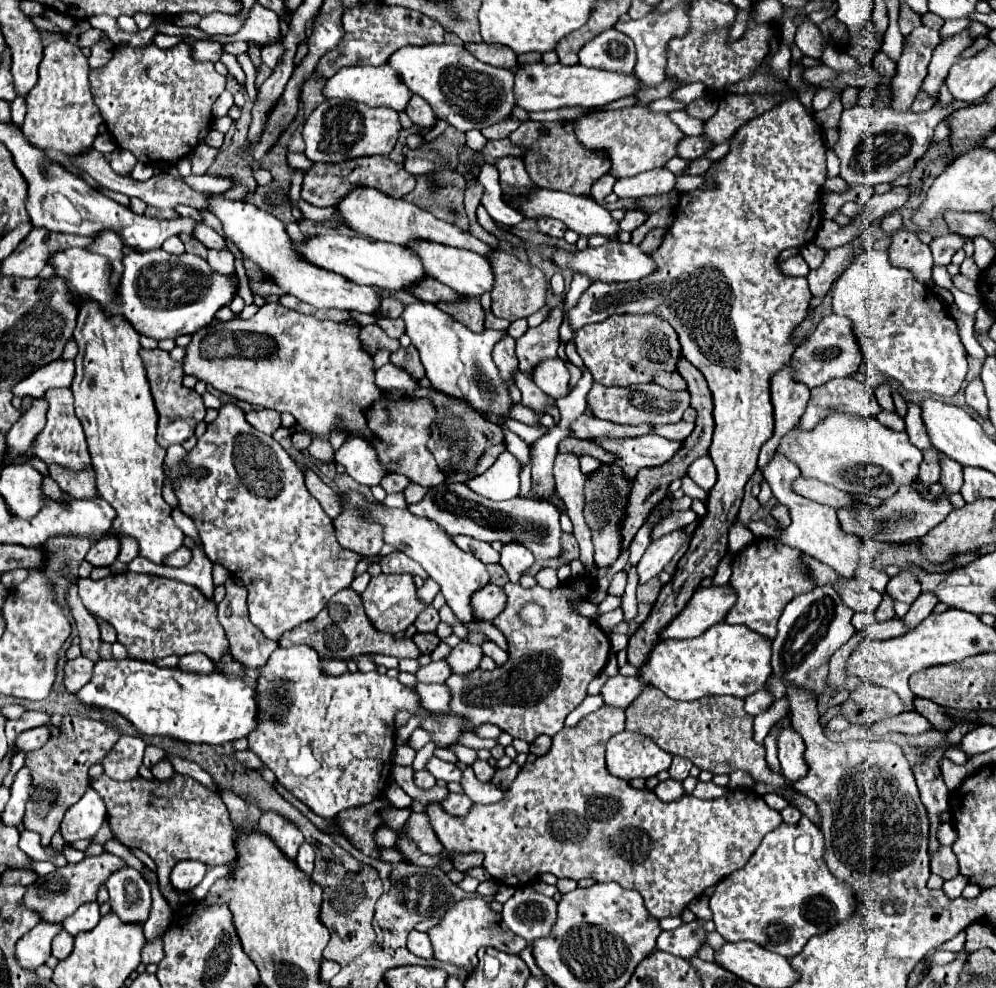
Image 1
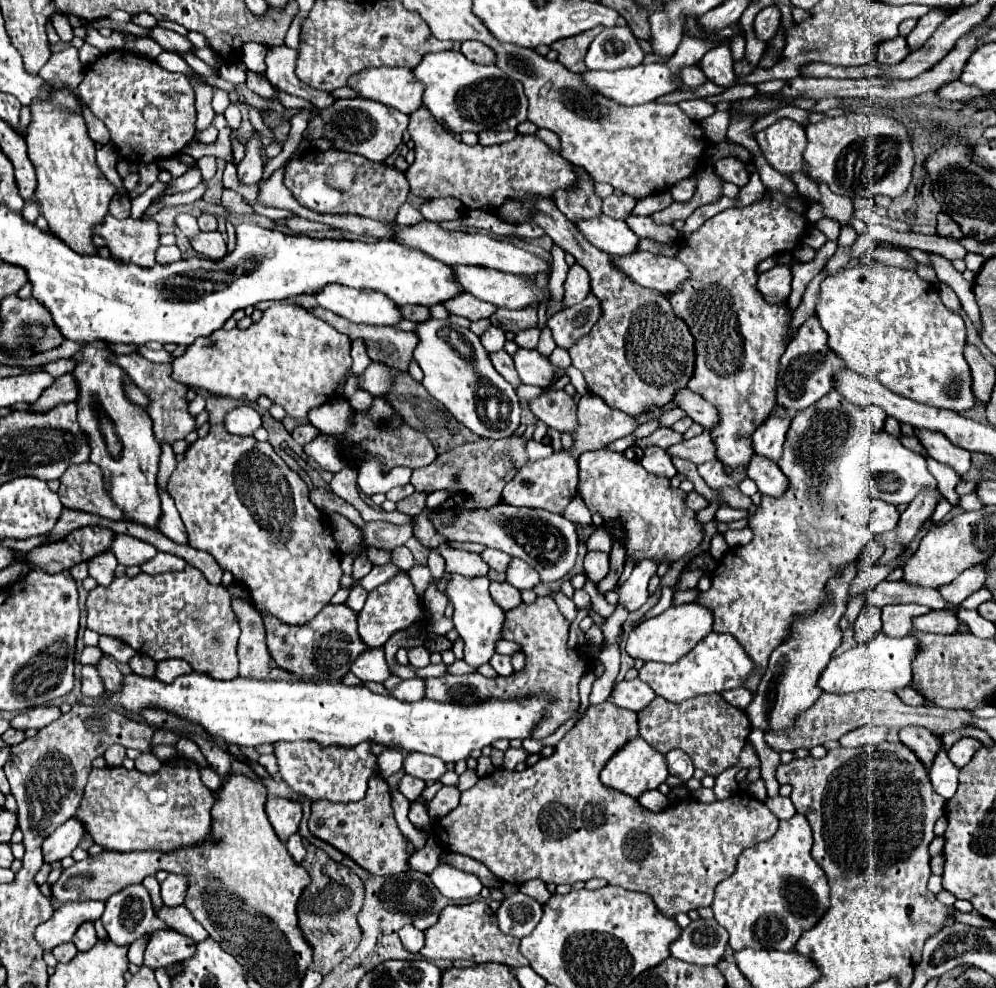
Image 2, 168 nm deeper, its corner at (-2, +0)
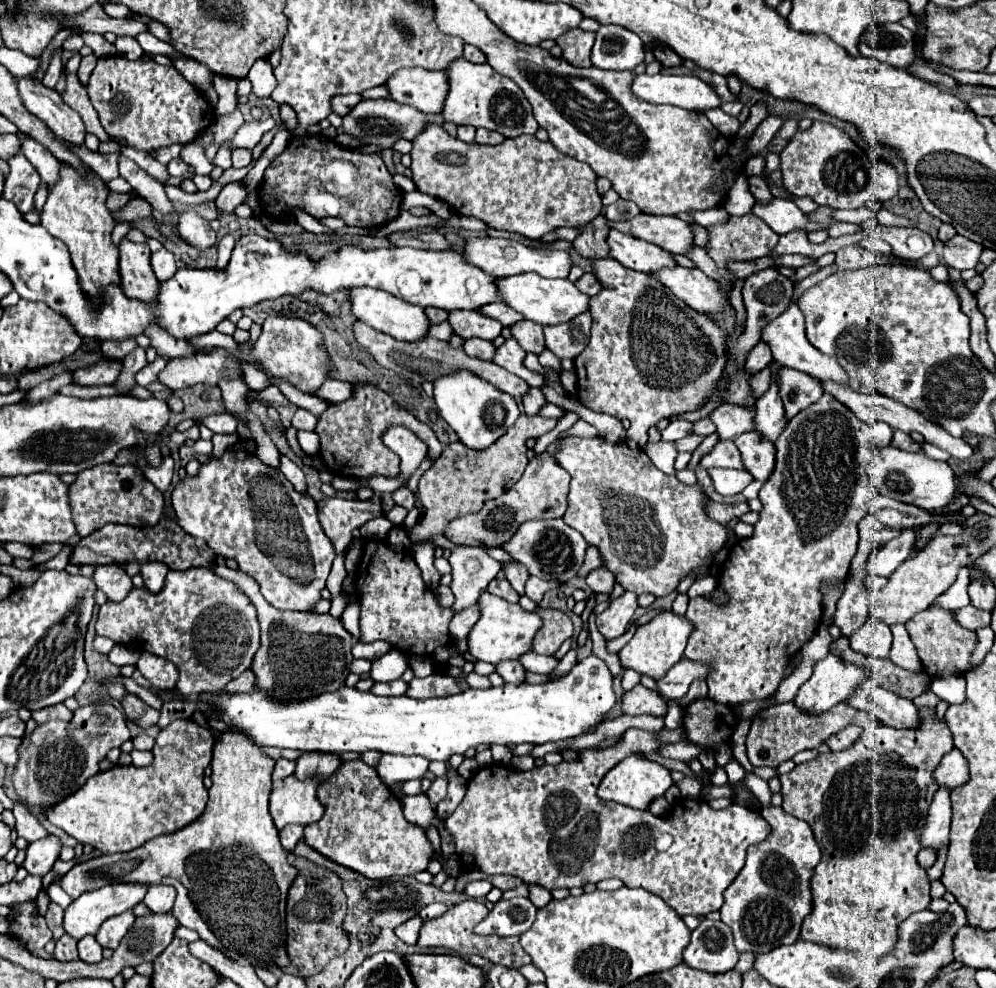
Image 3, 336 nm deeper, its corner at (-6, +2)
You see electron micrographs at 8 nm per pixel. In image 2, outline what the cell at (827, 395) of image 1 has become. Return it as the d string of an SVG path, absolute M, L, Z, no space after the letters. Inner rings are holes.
M832 389L828 395L824 395L818 403L810 405L808 409L798 411L786 435L782 463L778 463L782 467L782 473L790 479L790 491L786 491L786 495L778 499L766 495L762 497L756 515L748 521L750 527L754 529L754 539L748 545L728 549L728 553L720 559L718 567L712 573L714 577L710 591L702 593L696 599L698 603L714 611L714 631L734 635L738 641L742 641L746 653L754 657L754 661L758 661L760 669L746 681L746 689L756 691L758 679L766 669L770 651L774 651L774 647L782 643L782 637L786 637L792 617L798 613L810 613L814 611L814 607L818 607L818 603L822 601L822 587L830 577L830 567L838 567L838 563L846 563L846 559L858 559L866 543L872 539L870 529L852 525L836 513L836 505L828 497L824 497L824 483L830 479L828 467L834 459L834 447L846 441L846 433L850 429L880 431L884 427L884 419L886 413L882 409L858 407L846 401L836 389ZM826 543L834 543L834 551L826 551Z

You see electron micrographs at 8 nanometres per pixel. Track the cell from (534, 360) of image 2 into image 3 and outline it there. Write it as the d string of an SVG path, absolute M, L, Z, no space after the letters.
M514 337L506 339L494 353L492 363L504 367L506 371L518 375L520 379L524 379L530 387L542 387L542 375L530 371L524 367L524 349L518 345L518 341L514 341Z

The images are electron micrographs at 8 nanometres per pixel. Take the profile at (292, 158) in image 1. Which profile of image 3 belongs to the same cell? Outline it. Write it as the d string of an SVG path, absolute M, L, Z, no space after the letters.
M153 20L148 24L148 27L149 31L158 39L166 42L170 41L170 32L168 31L167 27L164 27L164 25L162 25L160 22Z

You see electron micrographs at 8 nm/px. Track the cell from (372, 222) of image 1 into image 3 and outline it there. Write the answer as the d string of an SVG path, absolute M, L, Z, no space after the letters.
M478 237L478 239L466 239L466 249L464 257L474 263L476 267L484 269L492 277L510 277L510 275L520 275L520 273L538 273L542 277L568 277L572 269L572 259L566 251L556 251L556 249L532 249L522 245L520 241L512 239L494 239L494 237Z

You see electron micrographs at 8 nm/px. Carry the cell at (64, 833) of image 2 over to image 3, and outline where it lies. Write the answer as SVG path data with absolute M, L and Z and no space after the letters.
M48 835L46 839L40 839L36 843L30 843L26 849L26 859L24 859L22 867L28 871L28 875L44 877L52 869L54 861L58 859L60 849L62 849L60 839L52 837L52 835Z

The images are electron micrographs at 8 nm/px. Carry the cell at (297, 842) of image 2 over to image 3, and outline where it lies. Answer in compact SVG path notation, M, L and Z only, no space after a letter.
M286 825L284 829L280 829L280 841L282 841L282 847L292 853L292 849L296 847L296 843L300 841L302 837L302 825Z

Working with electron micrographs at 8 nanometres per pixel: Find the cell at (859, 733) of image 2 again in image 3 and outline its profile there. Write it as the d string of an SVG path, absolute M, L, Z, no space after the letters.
M848 725L844 727L842 731L834 733L832 737L826 739L826 745L832 749L832 751L842 751L846 747L850 747L856 739L858 739L858 733L862 733L862 727L856 727L856 725Z

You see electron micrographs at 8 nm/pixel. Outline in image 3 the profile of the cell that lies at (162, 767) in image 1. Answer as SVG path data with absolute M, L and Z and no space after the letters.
M132 749L130 757L132 757L132 763L134 763L136 767L146 767L146 765L152 763L152 753L150 753L150 751L138 751L138 749Z

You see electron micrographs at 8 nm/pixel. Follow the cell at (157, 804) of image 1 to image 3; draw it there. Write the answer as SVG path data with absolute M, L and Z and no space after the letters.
M186 719L172 721L158 733L156 743L152 747L154 761L148 767L116 765L108 771L100 771L98 775L90 777L84 783L84 787L80 787L76 793L48 807L46 819L52 825L64 829L78 843L92 845L94 849L100 849L102 853L132 851L158 835L166 835L190 825L190 821L202 815L208 801L208 791L202 779L204 779L204 769L210 765L210 759L212 759L212 747L214 747L214 737L206 727L200 727L198 723L186 721Z

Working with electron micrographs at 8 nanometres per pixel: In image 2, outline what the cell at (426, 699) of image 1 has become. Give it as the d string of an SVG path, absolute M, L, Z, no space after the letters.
M406 679L402 681L396 689L392 689L392 695L400 701L406 701L406 703L414 703L418 699L424 699L426 697L426 685L424 685L424 679Z

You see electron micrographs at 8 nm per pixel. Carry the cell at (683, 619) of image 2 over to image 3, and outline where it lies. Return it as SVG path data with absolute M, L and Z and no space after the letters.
M660 613L646 625L638 627L634 637L620 649L620 665L624 669L634 669L640 675L648 675L654 681L662 679L670 667L674 667L684 657L684 647L690 637L690 625L684 621L684 617L670 613Z

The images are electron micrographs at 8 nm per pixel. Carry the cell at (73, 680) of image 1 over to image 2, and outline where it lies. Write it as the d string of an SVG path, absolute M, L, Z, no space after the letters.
M82 665L82 695L98 697L104 691L102 679L92 665Z

